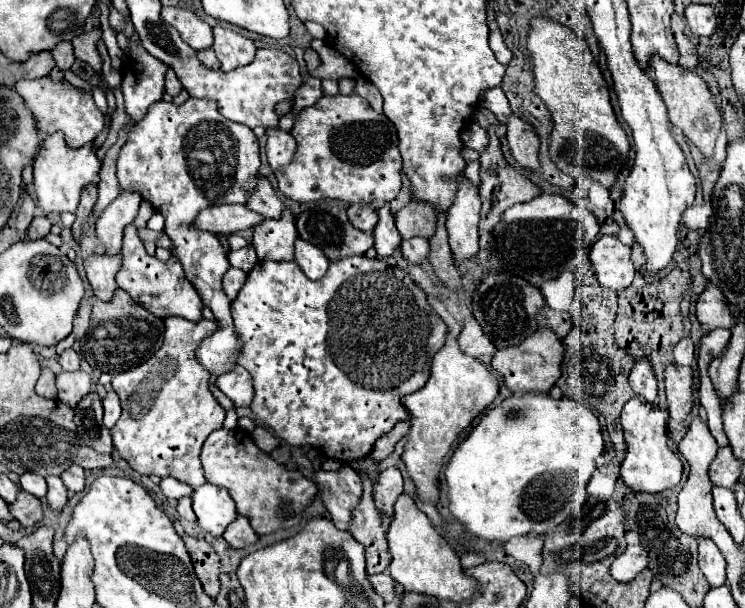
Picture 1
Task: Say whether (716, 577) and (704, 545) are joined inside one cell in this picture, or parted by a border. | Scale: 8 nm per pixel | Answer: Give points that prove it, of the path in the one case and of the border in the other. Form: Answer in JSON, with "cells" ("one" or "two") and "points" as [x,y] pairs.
{"cells":"one","points":[[708,561]]}

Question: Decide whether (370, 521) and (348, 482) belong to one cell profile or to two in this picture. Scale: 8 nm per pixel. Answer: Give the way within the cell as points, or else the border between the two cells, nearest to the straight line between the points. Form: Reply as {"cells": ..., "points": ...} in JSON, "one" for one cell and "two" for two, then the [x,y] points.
{"cells":"two","points":[[349,530],[352,510],[360,502],[363,492],[362,481],[357,475],[357,471]]}

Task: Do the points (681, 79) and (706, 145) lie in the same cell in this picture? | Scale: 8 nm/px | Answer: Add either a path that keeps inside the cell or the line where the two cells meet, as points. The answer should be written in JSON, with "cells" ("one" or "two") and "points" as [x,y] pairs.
{"cells":"one","points":[[692,132]]}

